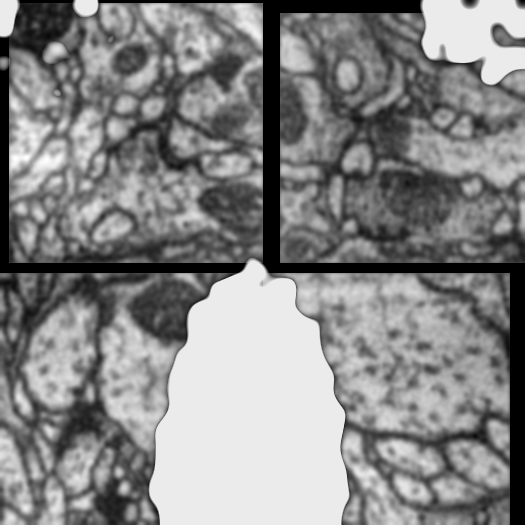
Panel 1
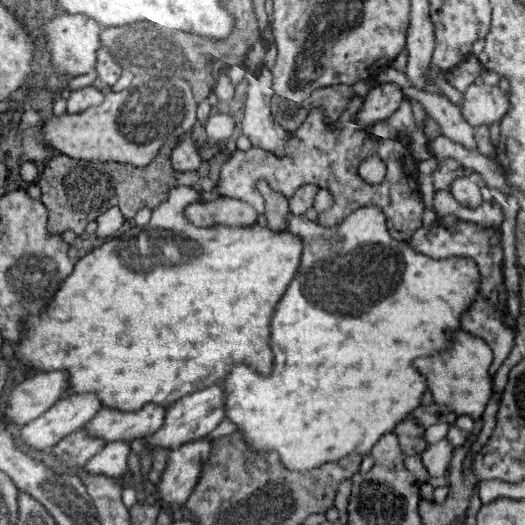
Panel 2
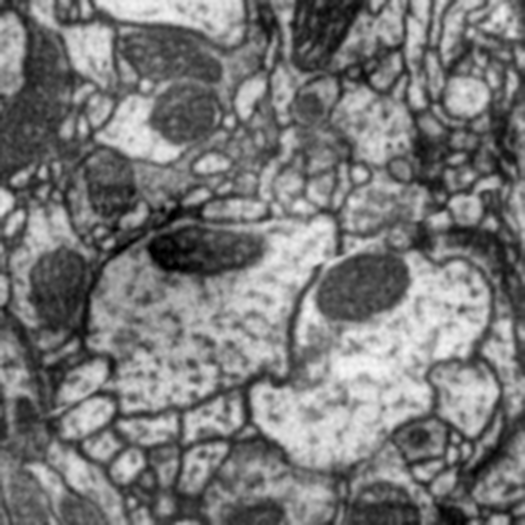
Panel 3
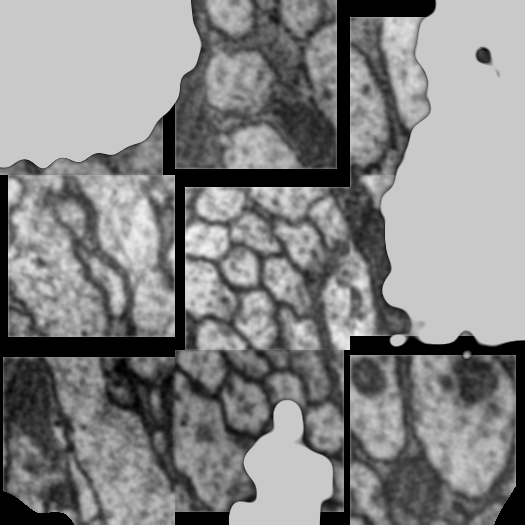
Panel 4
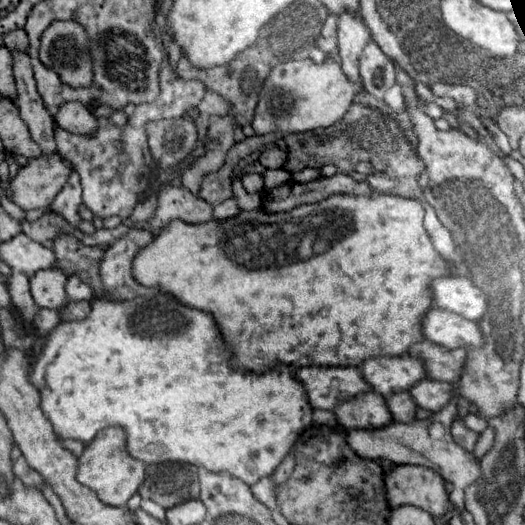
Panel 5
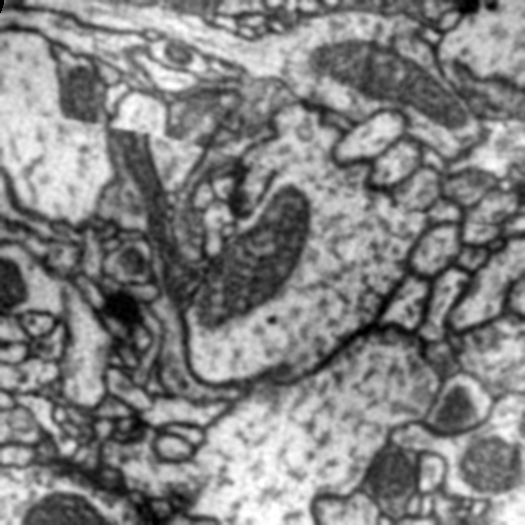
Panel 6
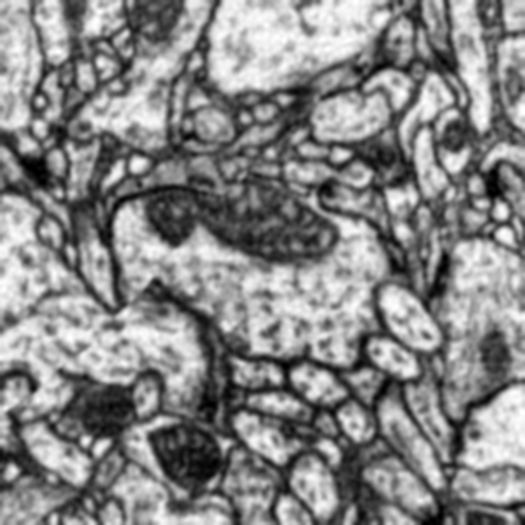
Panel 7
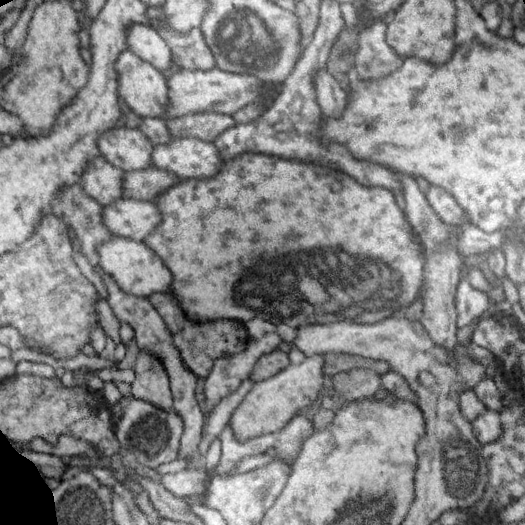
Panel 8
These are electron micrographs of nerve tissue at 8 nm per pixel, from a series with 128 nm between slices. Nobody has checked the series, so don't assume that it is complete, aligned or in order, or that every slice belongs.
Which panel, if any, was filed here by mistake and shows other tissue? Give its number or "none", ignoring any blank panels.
4

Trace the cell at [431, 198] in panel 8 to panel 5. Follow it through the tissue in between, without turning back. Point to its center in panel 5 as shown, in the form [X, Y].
[47, 286]

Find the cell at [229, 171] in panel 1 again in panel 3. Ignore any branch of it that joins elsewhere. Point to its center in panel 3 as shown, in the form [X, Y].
[320, 8]

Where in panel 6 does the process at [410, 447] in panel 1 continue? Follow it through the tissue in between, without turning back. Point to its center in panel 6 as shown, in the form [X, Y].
[440, 246]

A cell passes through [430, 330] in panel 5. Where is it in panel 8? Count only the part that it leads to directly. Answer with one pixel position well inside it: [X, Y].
[126, 217]

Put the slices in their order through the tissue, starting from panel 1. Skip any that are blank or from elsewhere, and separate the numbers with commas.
1, 2, 3, 5, 6, 7, 8

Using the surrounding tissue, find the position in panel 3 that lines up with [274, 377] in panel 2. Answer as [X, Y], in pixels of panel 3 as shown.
[276, 389]

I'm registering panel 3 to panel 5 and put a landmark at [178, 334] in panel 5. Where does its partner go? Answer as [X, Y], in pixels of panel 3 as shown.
[356, 302]

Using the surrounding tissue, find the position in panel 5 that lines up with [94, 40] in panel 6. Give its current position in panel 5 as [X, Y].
[340, 9]

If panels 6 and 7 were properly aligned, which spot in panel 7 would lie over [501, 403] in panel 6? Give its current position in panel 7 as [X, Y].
[203, 498]

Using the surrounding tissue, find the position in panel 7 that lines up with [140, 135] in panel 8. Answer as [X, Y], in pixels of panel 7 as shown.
[330, 418]

